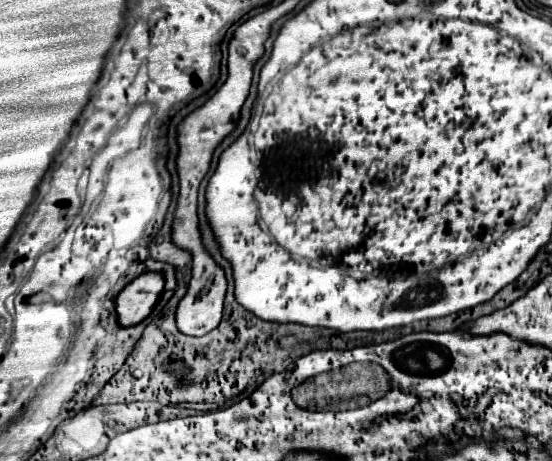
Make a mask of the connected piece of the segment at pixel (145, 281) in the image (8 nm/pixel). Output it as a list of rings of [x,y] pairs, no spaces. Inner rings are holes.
[[[147,272],[127,284],[115,298],[117,322],[123,328],[143,322],[155,308],[163,292],[163,276],[159,272]]]

